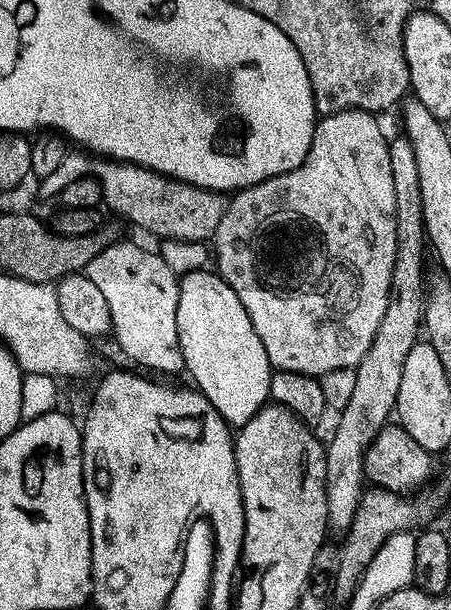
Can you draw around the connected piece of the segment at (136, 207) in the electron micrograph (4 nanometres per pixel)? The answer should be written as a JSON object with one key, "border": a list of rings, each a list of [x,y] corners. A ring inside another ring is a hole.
{"border":[[[99,159],[94,176],[99,182],[102,204],[132,221],[139,229],[148,229],[158,239],[168,241],[201,241],[214,238],[217,223],[227,209],[222,192],[214,189],[199,189],[174,177],[165,177],[140,165],[114,159]]]}

